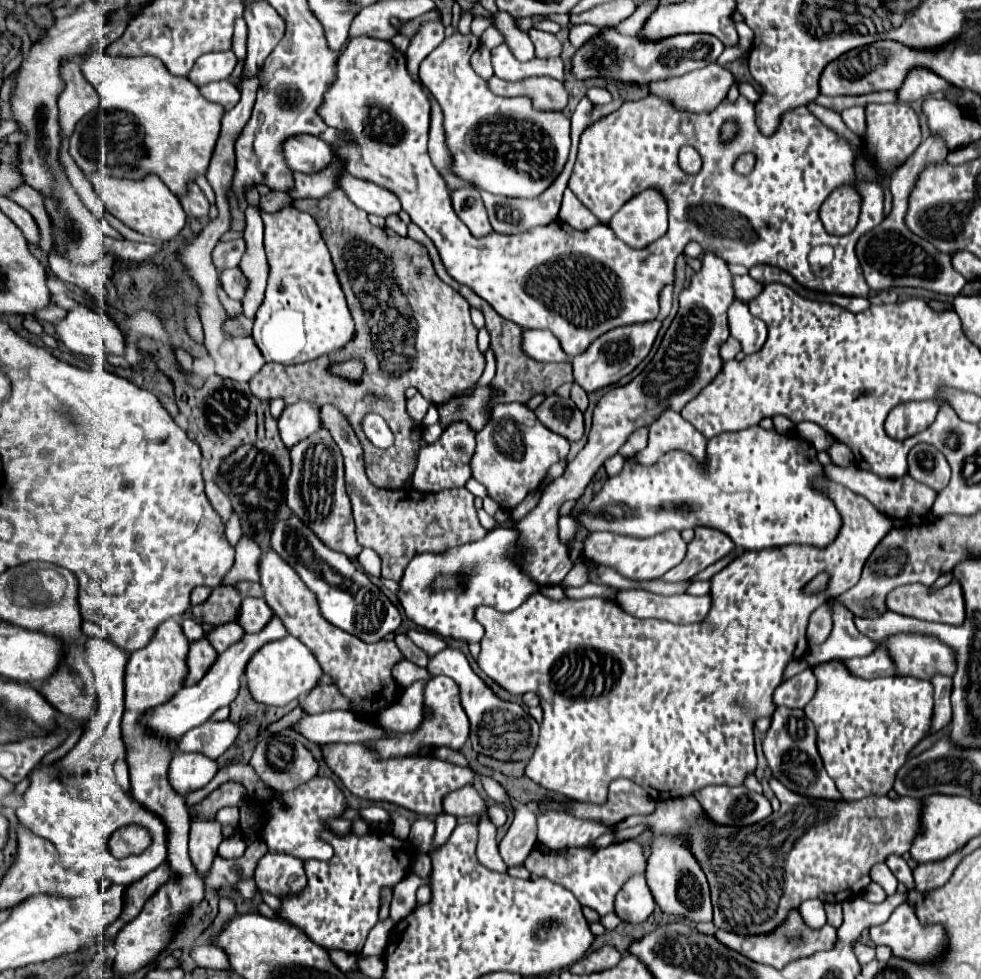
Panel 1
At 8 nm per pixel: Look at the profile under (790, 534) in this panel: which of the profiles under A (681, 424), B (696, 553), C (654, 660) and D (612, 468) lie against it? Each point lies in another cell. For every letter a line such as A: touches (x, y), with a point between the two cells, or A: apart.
A: touches (672, 450)
B: touches (721, 532)
C: touches (808, 544)
D: touches (621, 469)

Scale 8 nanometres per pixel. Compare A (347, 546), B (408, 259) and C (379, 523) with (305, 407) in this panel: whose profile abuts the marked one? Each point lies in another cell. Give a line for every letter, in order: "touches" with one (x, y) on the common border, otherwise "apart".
A: touches (306, 436)
B: touches (305, 400)
C: touches (320, 416)

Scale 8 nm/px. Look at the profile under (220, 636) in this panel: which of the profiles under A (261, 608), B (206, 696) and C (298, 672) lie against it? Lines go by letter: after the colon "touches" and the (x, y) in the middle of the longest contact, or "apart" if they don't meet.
A: touches (241, 626)
B: touches (234, 644)
C: apart

